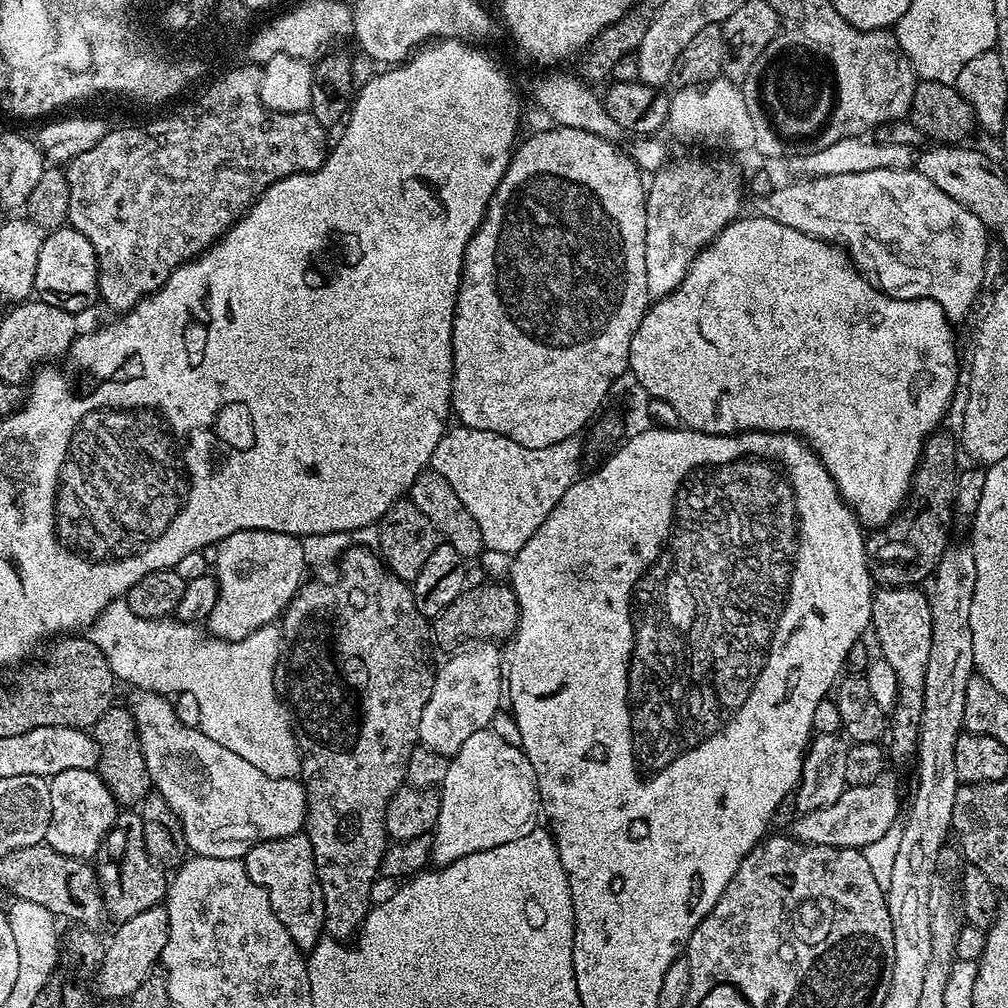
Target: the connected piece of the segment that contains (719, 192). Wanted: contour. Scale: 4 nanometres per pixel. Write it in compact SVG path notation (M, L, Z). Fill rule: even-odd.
M692 158L673 162L655 171L645 193L646 284L654 300L672 293L704 247L743 211L744 174L736 165Z

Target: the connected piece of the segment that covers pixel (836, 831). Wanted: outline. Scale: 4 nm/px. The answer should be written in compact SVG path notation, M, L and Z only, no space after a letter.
M884 776L866 786L848 786L832 805L797 815L796 825L790 828L790 832L797 840L807 844L825 844L862 850L870 842L876 842L882 838L886 830L895 825L899 808L898 786L890 776Z

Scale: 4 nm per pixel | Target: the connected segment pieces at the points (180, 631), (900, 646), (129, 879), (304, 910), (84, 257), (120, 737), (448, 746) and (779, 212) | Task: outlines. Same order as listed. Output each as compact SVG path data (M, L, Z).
M116 602L96 615L96 621L87 629L86 635L94 642L94 646L98 646L98 650L102 650L117 681L126 680L136 684L132 686L161 694L172 694L177 690L194 694L194 698L198 698L200 731L214 738L214 742L222 742L226 750L242 754L246 762L258 766L258 770L270 778L297 779L302 772L300 742L296 738L290 713L278 691L281 629L275 623L270 623L265 628L256 628L254 634L241 640L218 640L203 631L200 633L196 627L195 623L181 623L176 618L147 620L129 612L127 603Z
M880 586L875 589L872 598L871 631L876 631L876 640L880 643L879 655L897 672L896 704L890 711L890 740L892 736L892 752L898 759L904 760L916 751L916 743L920 741L920 723L924 709L924 687L926 686L926 662L930 662L930 634L932 633L932 601L927 591L916 586L890 588Z
M117 811L116 821L110 826L94 857L96 877L100 880L100 894L104 897L104 910L116 922L123 922L157 907L168 895L169 877L165 869L156 864L146 850L139 811Z
M299 832L284 839L255 844L243 859L252 881L267 890L271 908L301 951L309 952L322 938L325 926L325 900L317 876L313 844L305 833Z
M65 226L51 229L45 235L42 250L38 250L38 270L34 270L34 292L42 302L73 314L80 314L91 296L99 297L98 258L86 234L77 228Z
M113 706L94 722L90 735L98 749L95 772L116 799L117 805L136 806L148 795L152 780L148 777L146 760L142 758L142 746L136 733L136 723L127 707Z
M468 648L449 655L444 665L436 668L434 690L430 690L430 702L422 710L419 743L452 758L475 731L487 729L495 718L502 700L502 660L496 648Z
M883 168L882 170L866 170L862 174L830 174L824 177L796 178L793 184L782 185L781 183L768 196L759 197L758 204L760 204L759 215L782 222L794 230L802 230L807 236L826 240L833 246L843 245L849 257L854 261L855 267L859 268L863 275L869 277L877 288L891 289L890 294L896 300L933 300L938 302L938 306L942 306L948 319L953 322L959 322L971 310L972 303L975 302L976 295L980 292L980 287L986 283L984 267L986 266L986 250L990 243L989 229L985 228L977 216L970 214L970 210L966 210L966 206L954 202L954 198L950 198L950 194L942 194L942 190L938 190L938 186L934 186L934 182L930 182L930 178L926 178L912 168Z

